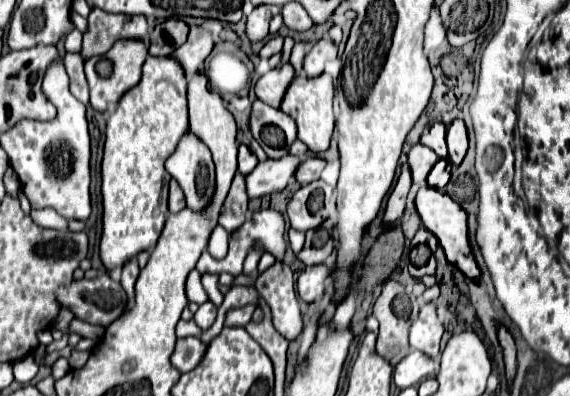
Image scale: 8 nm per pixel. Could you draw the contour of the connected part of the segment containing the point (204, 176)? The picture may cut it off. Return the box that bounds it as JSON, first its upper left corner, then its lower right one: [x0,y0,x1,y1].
[165,132,215,210]

